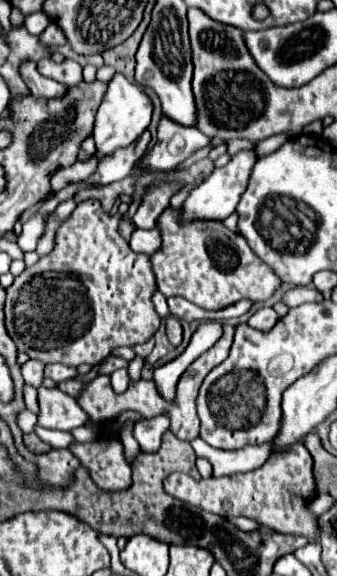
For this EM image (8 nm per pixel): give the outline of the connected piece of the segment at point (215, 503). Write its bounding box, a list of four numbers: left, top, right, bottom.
[164,442,318,542]

